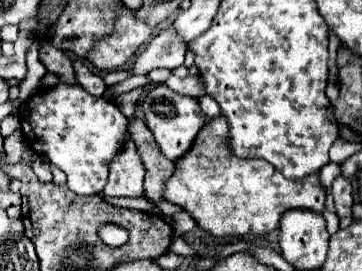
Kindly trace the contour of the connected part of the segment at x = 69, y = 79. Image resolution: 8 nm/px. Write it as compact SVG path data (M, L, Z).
M46 41L44 45L40 45L40 61L44 63L46 71L56 75L62 83L72 83L76 85L76 75L74 75L74 69L72 69L72 61L68 59L68 55L56 47L52 47L50 41Z

